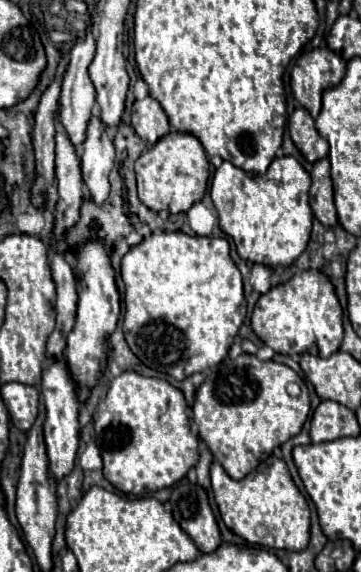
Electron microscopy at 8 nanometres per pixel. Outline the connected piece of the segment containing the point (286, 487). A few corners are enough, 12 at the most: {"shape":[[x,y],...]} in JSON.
{"shape":[[218,462],[220,516],[251,546],[308,546],[310,510],[286,464],[244,480]]}

